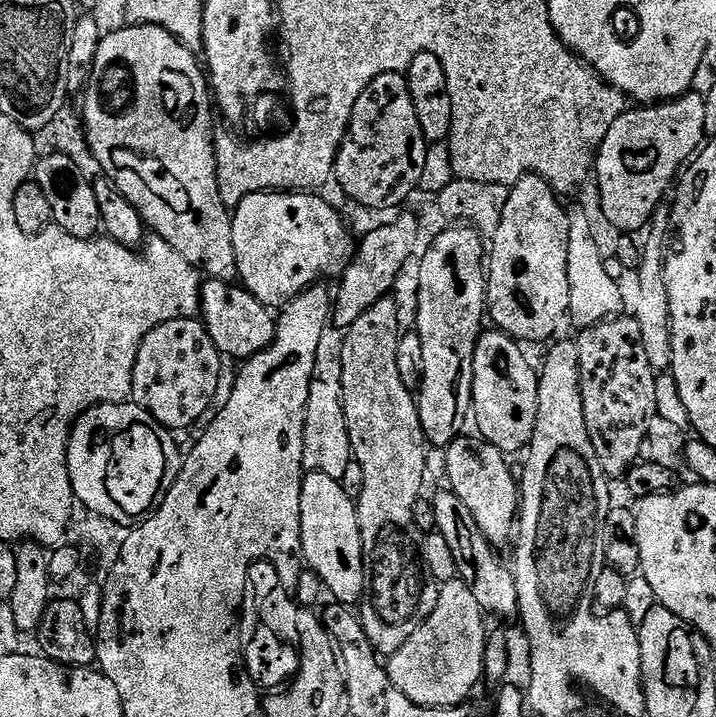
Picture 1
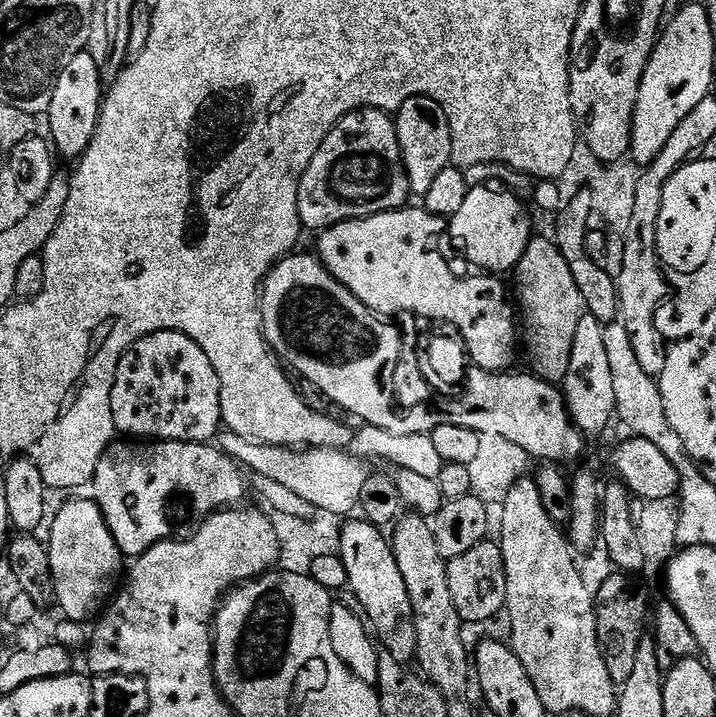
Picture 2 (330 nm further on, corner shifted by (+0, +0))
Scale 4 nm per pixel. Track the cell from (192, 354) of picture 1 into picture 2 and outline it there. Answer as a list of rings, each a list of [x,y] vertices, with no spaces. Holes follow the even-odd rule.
[[[180,332],[154,333],[133,344],[117,366],[110,405],[117,433],[137,436],[140,442],[208,444],[217,439],[222,428],[220,382],[216,378],[216,371],[203,350],[189,336],[183,336]]]

